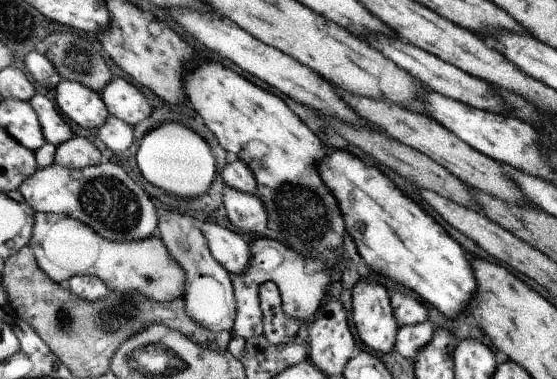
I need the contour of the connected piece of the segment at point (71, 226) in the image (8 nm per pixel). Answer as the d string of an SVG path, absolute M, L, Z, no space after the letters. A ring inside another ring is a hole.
M35 212L35 229L28 246L40 269L56 283L67 284L71 277L87 275L101 279L108 290L118 294L140 294L157 302L184 295L184 271L171 259L157 234L145 240L111 242L71 217Z

